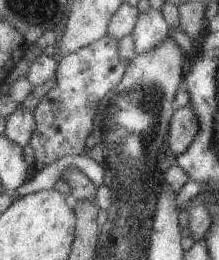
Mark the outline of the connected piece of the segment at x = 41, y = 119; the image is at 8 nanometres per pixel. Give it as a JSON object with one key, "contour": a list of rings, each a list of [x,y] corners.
{"contour":[[[103,35],[57,58],[55,85],[32,110],[35,129],[28,143],[34,151],[34,161],[38,167],[46,166],[65,155],[84,155],[84,141],[93,129],[98,101],[117,85],[127,65],[127,62],[119,61],[117,45],[116,39]]]}

